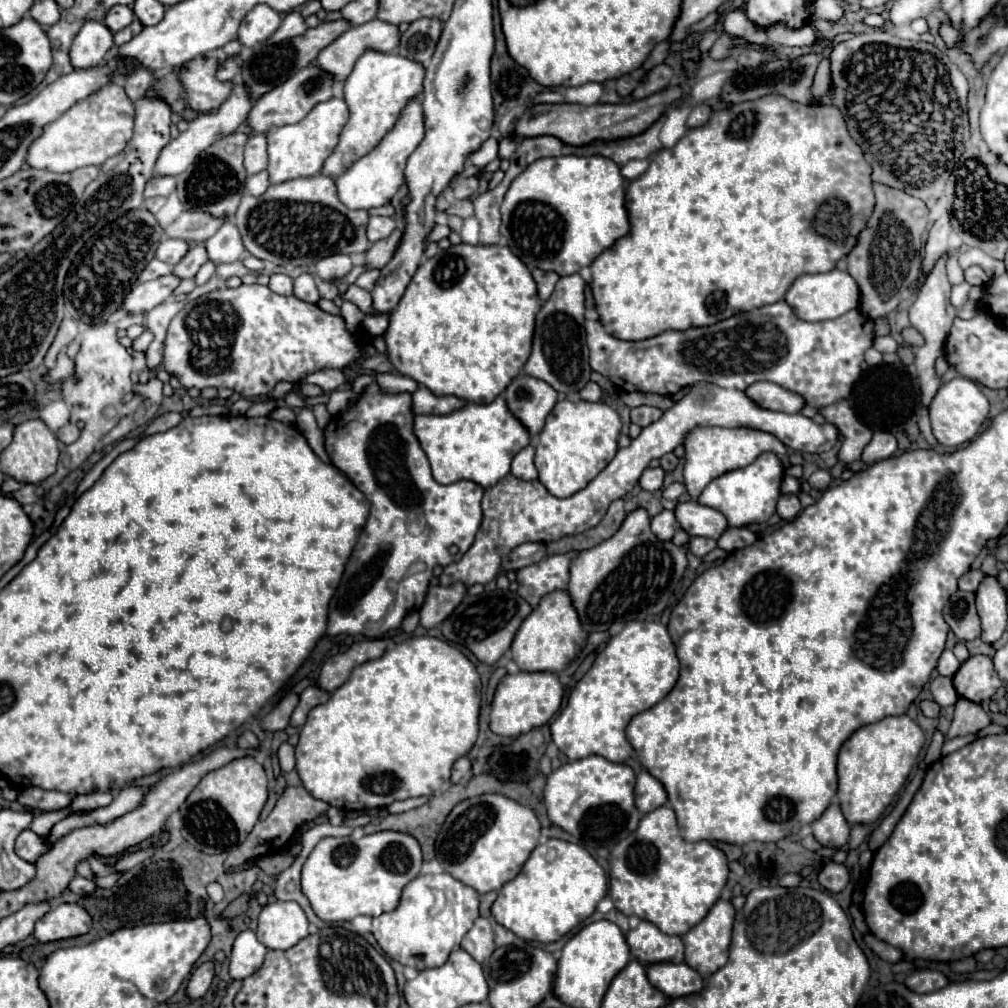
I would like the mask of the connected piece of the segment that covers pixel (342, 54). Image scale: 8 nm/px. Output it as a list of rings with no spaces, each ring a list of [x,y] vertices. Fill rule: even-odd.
[[[374,18],[362,26],[348,28],[342,36],[338,36],[330,46],[326,46],[316,62],[322,70],[330,70],[340,82],[348,78],[356,60],[362,56],[366,46],[378,46],[378,50],[396,52],[400,44],[400,30],[398,26]]]

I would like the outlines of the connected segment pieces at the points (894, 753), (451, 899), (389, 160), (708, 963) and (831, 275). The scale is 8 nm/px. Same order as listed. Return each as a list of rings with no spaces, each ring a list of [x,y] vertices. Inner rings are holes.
[[[888,716],[880,722],[862,726],[842,744],[838,754],[838,800],[850,826],[878,820],[906,784],[922,746],[924,732],[908,716]]]
[[[444,872],[436,876],[414,878],[402,890],[398,908],[374,918],[372,934],[380,944],[380,948],[392,960],[418,970],[428,970],[438,968],[448,960],[450,952],[460,946],[462,936],[470,930],[476,918],[478,918],[478,892]],[[430,890],[434,890],[436,898],[440,896],[442,902],[440,906],[432,904]]]
[[[418,100],[410,102],[406,110],[402,112],[402,118],[396,122],[396,126],[380,140],[380,144],[356,160],[344,174],[336,178],[336,190],[338,198],[346,208],[376,208],[384,206],[392,200],[392,196],[398,192],[398,188],[404,184],[404,168],[408,156],[414,152],[414,148],[422,142],[424,138],[424,118],[422,118],[422,106]]]
[[[718,900],[708,916],[682,936],[686,946],[686,964],[702,976],[720,970],[728,960],[732,922],[734,906],[726,900]]]
[[[832,270],[824,274],[802,274],[800,278],[796,278],[796,282],[786,292],[786,302],[800,320],[820,322],[820,320],[838,318],[848,310],[858,308],[860,294],[858,294],[858,284],[854,282],[854,278],[850,278],[848,272]]]

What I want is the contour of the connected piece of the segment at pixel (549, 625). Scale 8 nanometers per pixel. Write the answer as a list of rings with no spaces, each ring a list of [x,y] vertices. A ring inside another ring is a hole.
[[[554,592],[544,596],[522,622],[512,642],[512,660],[522,672],[560,672],[584,648],[584,640],[586,634],[578,622],[578,614],[574,614],[574,606],[570,606],[570,596],[566,592]]]

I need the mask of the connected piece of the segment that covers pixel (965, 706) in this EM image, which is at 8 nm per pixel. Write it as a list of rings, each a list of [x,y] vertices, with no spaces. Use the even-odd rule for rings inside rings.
[[[960,698],[958,704],[956,704],[952,726],[946,734],[946,740],[956,738],[956,736],[966,736],[966,734],[976,734],[982,728],[986,728],[988,724],[992,724],[992,714],[990,712],[986,712],[976,702]]]

